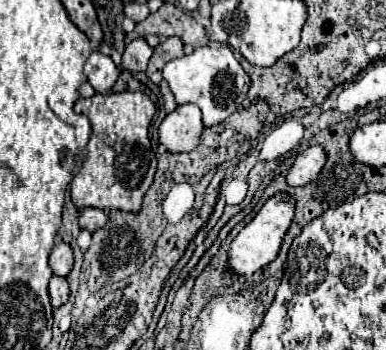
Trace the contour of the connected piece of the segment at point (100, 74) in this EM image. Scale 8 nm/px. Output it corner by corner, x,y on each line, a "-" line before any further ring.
92,52
90,54
90,58
84,66
84,72
86,72
88,82
92,84
92,88
100,94
108,92
118,78
116,64
112,62
110,56
104,56
102,52

